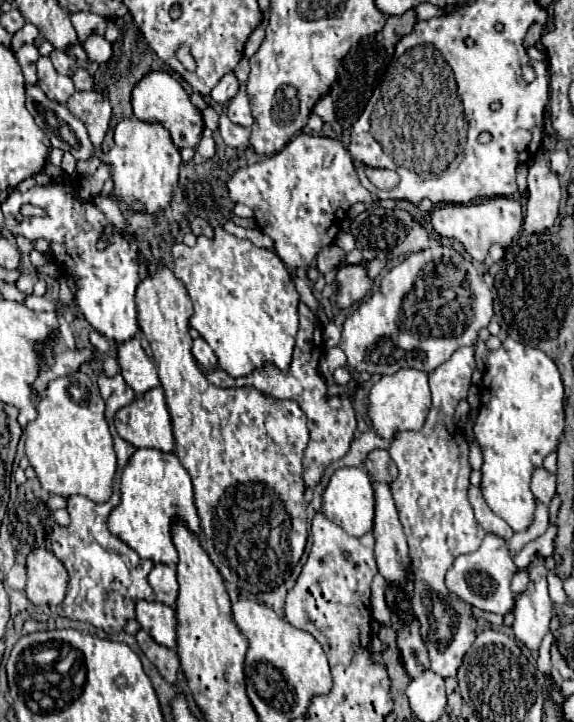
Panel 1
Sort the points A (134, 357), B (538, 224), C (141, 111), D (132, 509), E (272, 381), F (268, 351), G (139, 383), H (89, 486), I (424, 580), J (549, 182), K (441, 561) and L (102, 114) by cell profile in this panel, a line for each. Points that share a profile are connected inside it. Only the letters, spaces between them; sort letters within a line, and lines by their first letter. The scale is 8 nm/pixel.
A G
B J
C
D
E
F
H
I K
L

